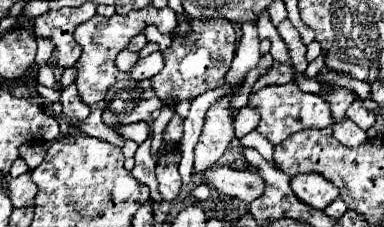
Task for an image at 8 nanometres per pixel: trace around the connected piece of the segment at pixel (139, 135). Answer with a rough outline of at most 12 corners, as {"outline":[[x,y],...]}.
{"outline":[[146,123],[122,127],[124,139],[144,143],[150,127]]}

